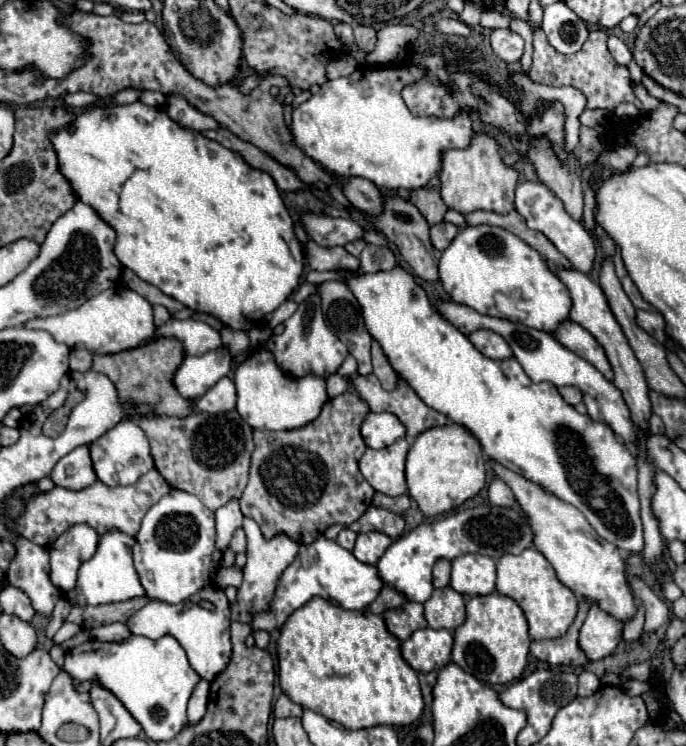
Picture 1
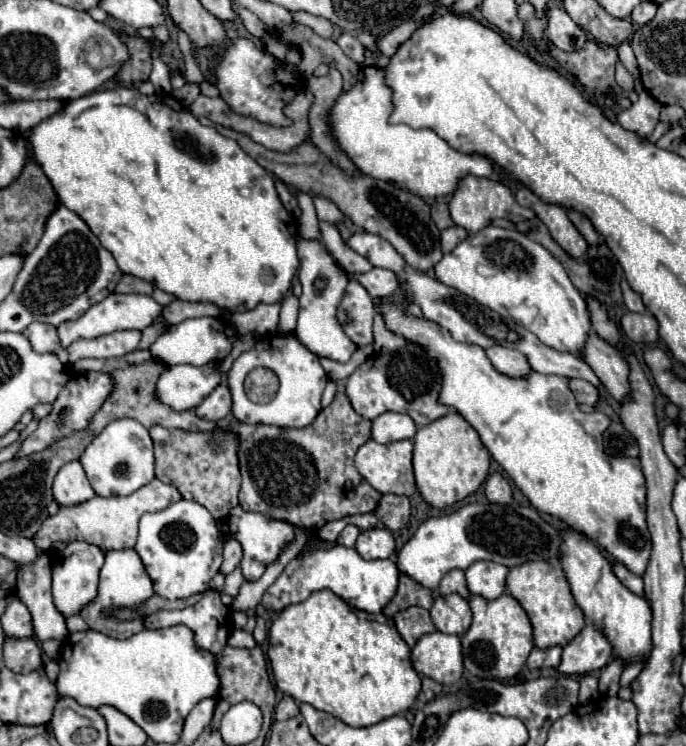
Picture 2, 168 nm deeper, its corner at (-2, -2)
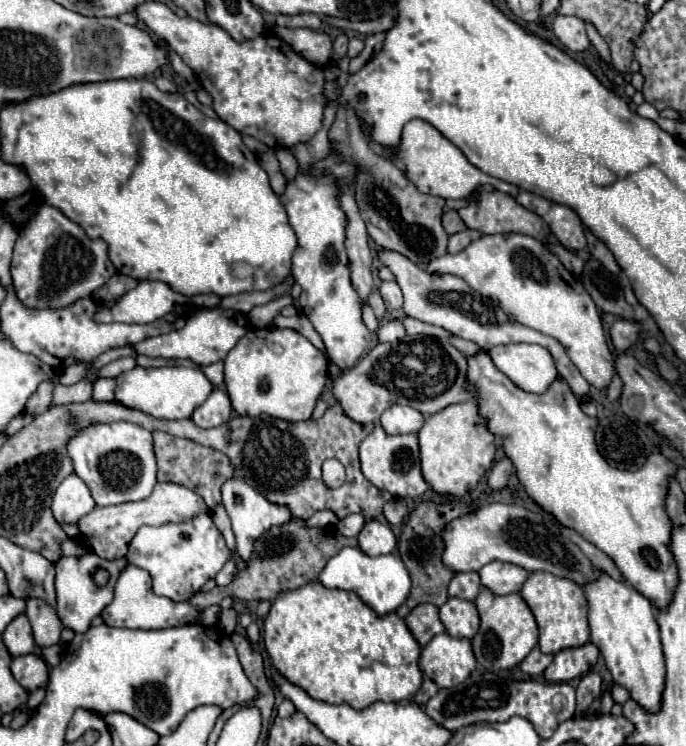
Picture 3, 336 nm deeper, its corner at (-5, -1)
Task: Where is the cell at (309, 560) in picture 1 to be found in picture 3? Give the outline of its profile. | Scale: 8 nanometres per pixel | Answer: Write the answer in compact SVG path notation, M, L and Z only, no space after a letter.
M344 547L338 555L334 555L324 571L320 573L320 583L330 589L346 589L354 591L368 607L372 607L378 615L394 613L408 597L410 593L410 577L408 569L404 569L404 563L396 555L380 555L370 557L354 547Z

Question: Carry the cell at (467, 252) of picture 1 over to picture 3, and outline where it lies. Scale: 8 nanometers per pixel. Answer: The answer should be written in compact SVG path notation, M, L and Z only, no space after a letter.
M520 233L482 235L478 241L472 241L464 253L432 259L426 271L462 277L480 295L496 301L510 319L516 319L516 323L556 337L582 377L596 389L608 389L616 371L600 313L582 283L576 281L560 259L534 237Z

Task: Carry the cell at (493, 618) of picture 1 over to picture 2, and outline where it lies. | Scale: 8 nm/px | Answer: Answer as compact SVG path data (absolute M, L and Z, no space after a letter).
M503 594L495 600L471 596L469 606L473 612L473 622L469 630L461 636L465 670L477 678L489 678L489 680L493 678L507 680L517 676L519 670L525 666L527 656L533 648L531 622L521 604L511 594Z

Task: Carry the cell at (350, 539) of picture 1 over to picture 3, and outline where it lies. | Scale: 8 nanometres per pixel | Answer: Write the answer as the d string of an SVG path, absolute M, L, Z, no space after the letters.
M354 513L354 515L348 515L344 519L340 519L338 523L338 531L344 535L344 537L356 537L360 533L360 529L364 527L366 519L360 515L360 513Z

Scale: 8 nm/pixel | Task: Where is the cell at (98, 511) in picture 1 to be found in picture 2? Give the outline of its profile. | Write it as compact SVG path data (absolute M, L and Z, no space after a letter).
M153 478L149 484L141 486L137 492L129 496L95 496L87 502L75 504L75 506L61 506L55 516L49 516L39 532L33 536L33 542L43 552L59 552L73 540L85 540L89 544L99 546L103 552L109 550L121 550L121 548L133 548L137 542L137 524L139 518L145 512L157 512L169 506L171 502L181 500L181 494L161 480Z

